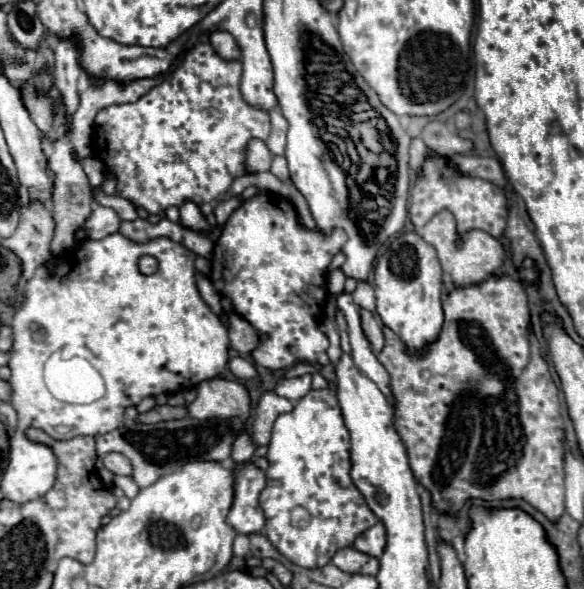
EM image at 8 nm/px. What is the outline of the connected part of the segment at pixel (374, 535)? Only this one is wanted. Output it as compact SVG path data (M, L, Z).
M378 521L374 527L370 527L366 533L358 535L356 541L354 541L354 549L366 553L366 555L372 555L372 557L380 557L382 555L382 549L386 545L386 529L384 525Z

